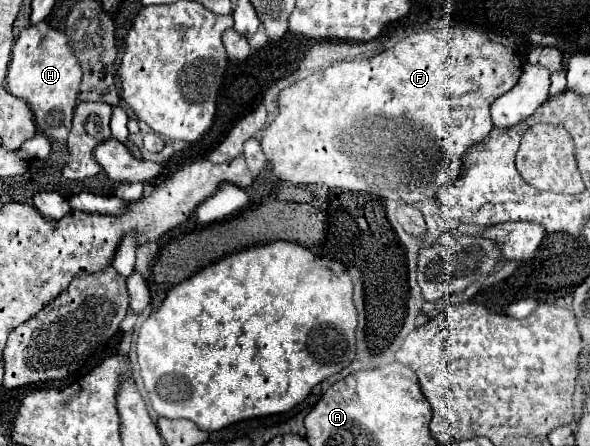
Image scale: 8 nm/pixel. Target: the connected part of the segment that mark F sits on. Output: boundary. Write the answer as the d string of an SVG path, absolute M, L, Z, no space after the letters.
M452 29L452 31L422 31L422 33L414 33L408 39L396 43L394 47L370 57L370 59L358 59L358 61L344 61L344 63L336 63L330 65L328 69L308 75L300 81L296 81L294 85L286 87L280 91L280 113L276 115L276 119L264 129L262 133L262 149L264 155L268 159L268 163L272 165L272 171L276 173L276 177L280 177L282 181L290 183L290 185L326 185L330 189L350 189L350 191L362 191L362 193L376 193L384 199L394 199L400 203L408 203L402 205L396 213L398 223L402 225L402 229L414 237L424 237L426 235L426 223L422 213L412 205L412 203L426 203L426 201L436 201L436 193L440 189L440 185L446 185L450 181L454 181L460 175L460 165L462 165L462 155L476 145L476 141L482 141L490 131L492 131L492 119L490 119L490 105L492 101L496 101L496 97L508 93L516 81L520 79L522 73L522 61L518 59L518 55L500 43L494 43L488 39L488 35L478 33L478 31L470 31L470 29Z

